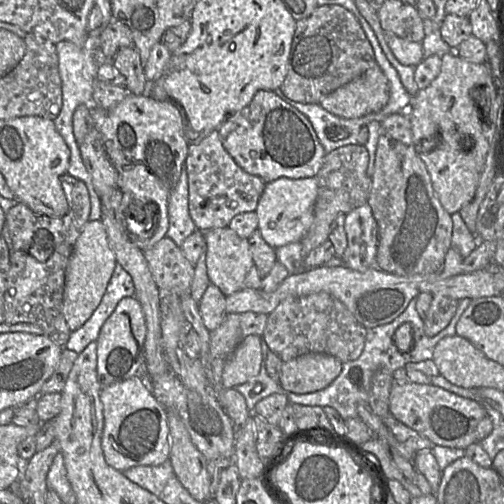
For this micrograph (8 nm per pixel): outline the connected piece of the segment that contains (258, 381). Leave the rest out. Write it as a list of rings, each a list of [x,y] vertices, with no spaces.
[[[261,342],[262,362],[259,374],[248,382],[233,387],[245,399],[247,408],[253,412],[256,404],[272,394],[286,394],[278,382],[272,380],[266,371],[266,360],[269,348],[265,342]]]

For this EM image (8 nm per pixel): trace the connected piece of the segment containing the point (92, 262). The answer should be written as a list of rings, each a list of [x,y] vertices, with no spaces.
[[[102,221],[87,222],[75,243],[66,267],[62,312],[71,331],[79,329],[96,310],[115,266],[115,254],[109,246]]]

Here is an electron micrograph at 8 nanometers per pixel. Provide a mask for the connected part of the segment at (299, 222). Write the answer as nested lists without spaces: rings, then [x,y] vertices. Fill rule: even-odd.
[[[316,177],[278,178],[268,184],[258,201],[255,213],[258,216],[257,231],[273,248],[301,241],[313,221],[313,212],[317,198]]]

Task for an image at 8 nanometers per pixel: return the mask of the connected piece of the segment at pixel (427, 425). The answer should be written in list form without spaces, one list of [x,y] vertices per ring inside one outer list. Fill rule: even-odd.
[[[432,384],[392,385],[389,394],[389,411],[400,422],[428,439],[433,445],[465,449],[479,443],[478,424],[487,415],[478,402],[458,396]]]

